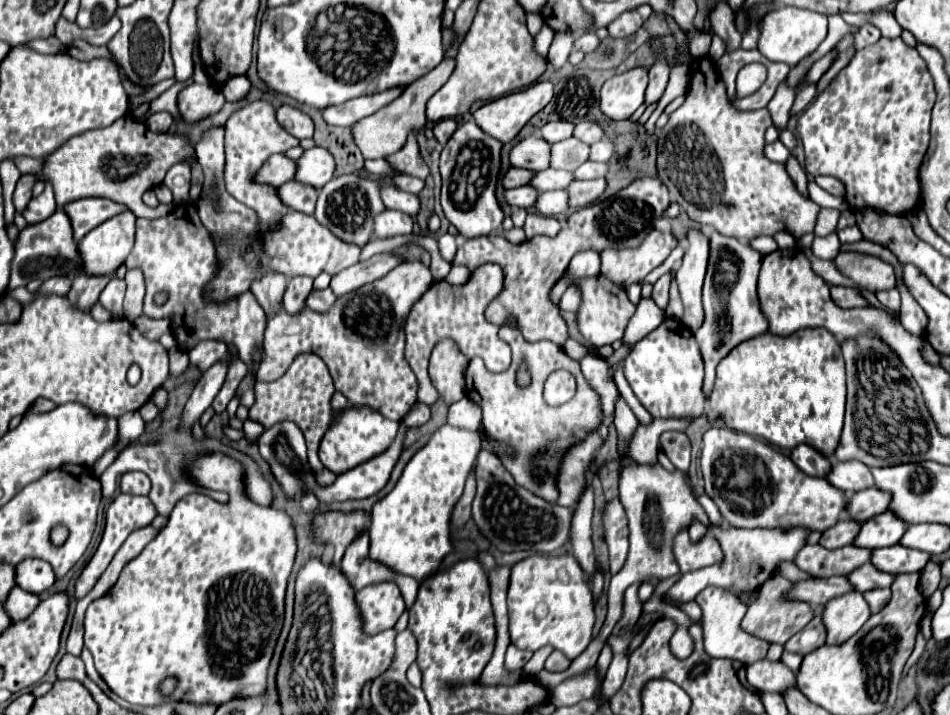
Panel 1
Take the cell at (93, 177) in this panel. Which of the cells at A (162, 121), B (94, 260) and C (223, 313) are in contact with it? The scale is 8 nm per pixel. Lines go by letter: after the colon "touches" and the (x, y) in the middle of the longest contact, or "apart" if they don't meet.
A: touches (151, 130)
B: touches (133, 212)
C: touches (159, 217)

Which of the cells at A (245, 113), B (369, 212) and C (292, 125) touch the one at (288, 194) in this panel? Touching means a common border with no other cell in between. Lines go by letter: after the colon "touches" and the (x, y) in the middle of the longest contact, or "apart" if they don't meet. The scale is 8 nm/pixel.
A: touches (282, 200)
B: touches (316, 202)
C: apart

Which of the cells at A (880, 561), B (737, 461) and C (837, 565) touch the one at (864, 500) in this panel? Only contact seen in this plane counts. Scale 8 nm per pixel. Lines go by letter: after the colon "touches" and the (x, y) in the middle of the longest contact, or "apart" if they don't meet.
A: apart
B: touches (845, 505)
C: apart

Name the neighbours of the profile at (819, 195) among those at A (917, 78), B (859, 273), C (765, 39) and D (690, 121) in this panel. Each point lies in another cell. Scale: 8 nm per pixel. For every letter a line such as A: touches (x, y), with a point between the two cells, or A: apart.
A: touches (847, 202)
B: apart
C: apart
D: touches (814, 202)

